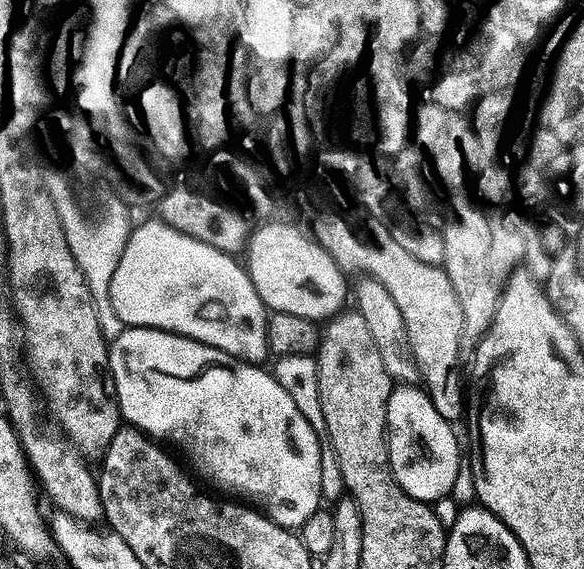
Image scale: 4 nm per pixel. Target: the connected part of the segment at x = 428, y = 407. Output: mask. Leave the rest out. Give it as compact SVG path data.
M399 386L386 409L387 456L394 478L414 500L431 505L453 494L464 464L455 426L442 417L430 394L419 386Z

